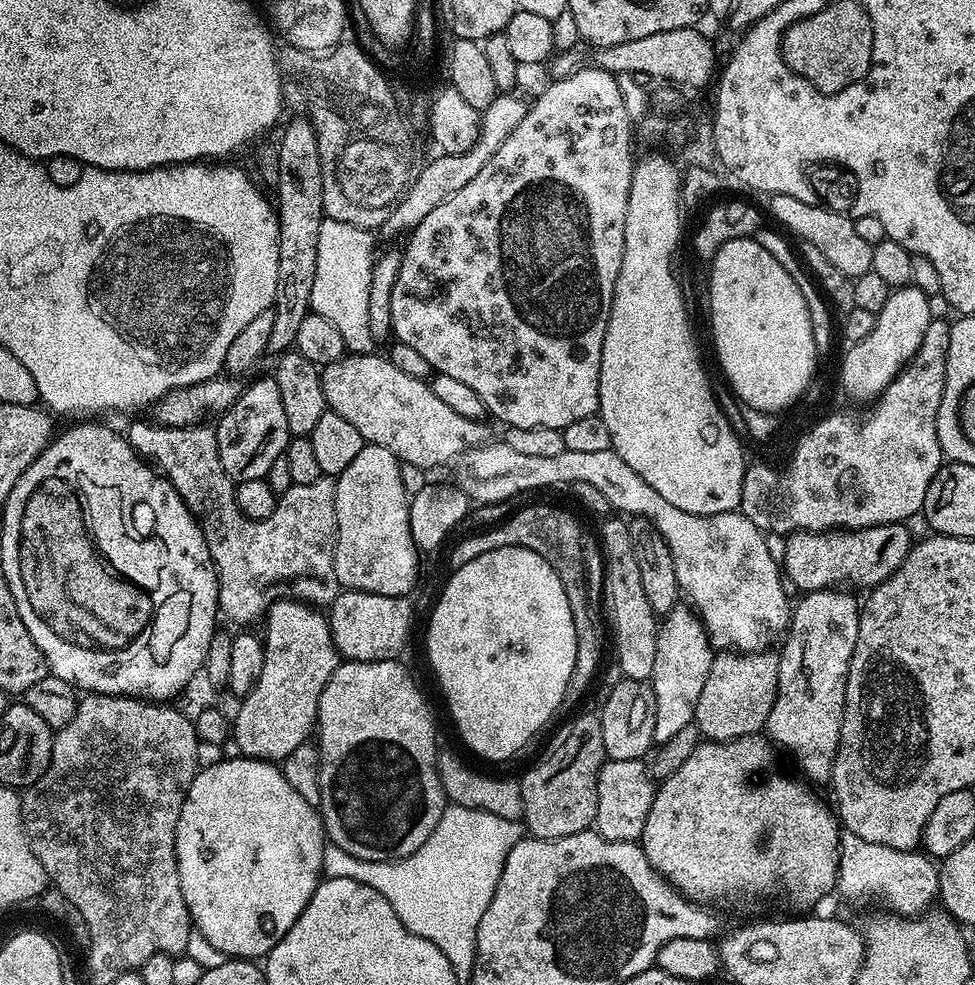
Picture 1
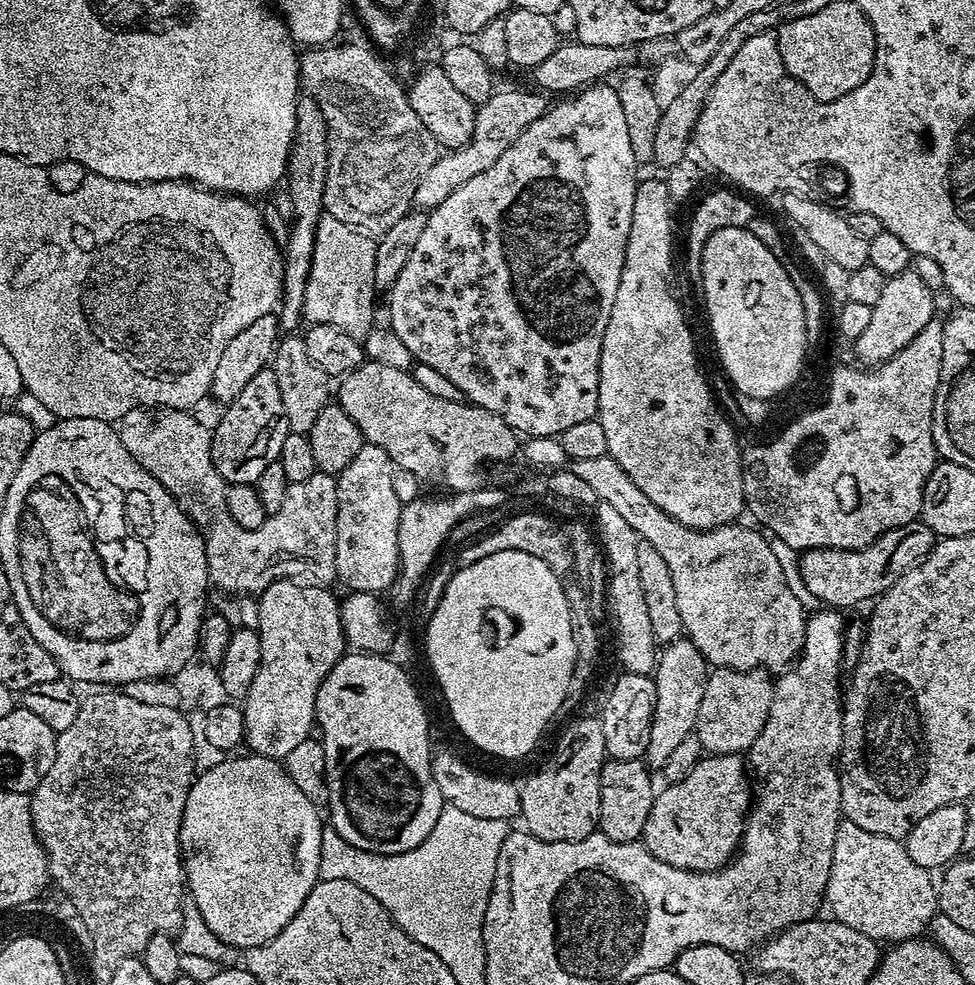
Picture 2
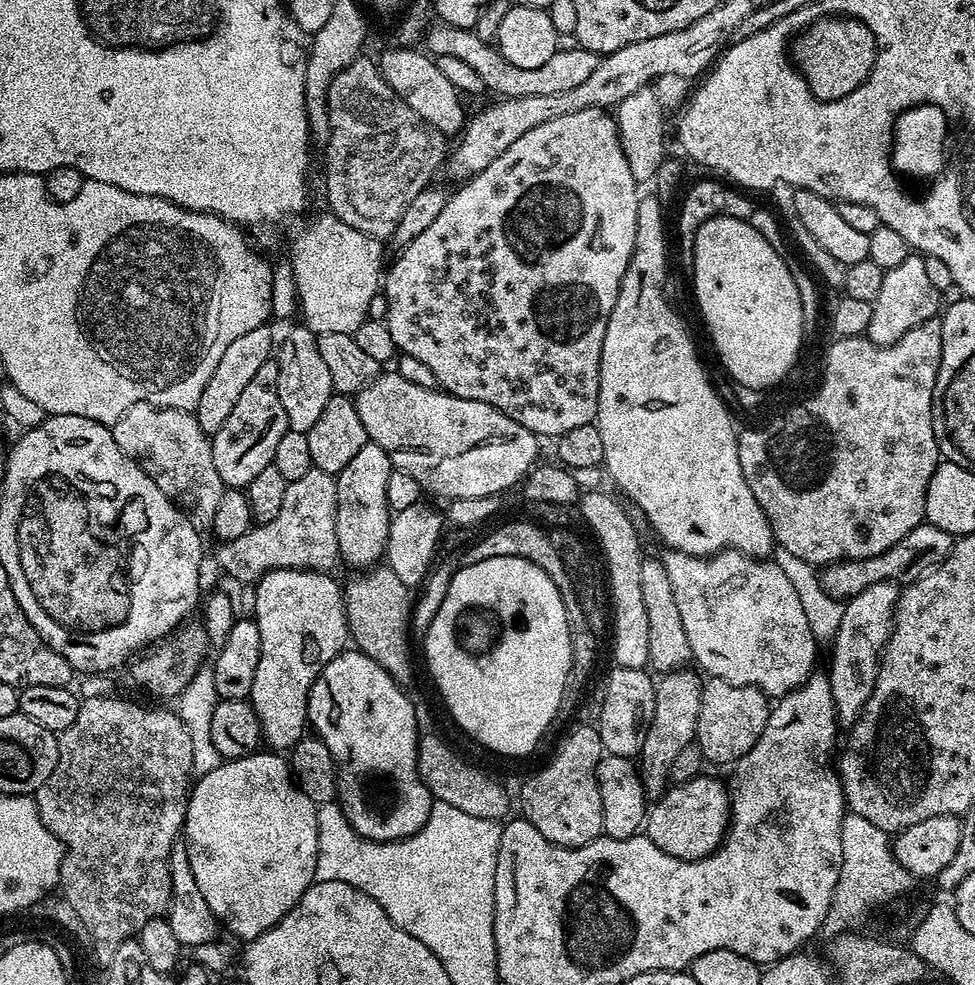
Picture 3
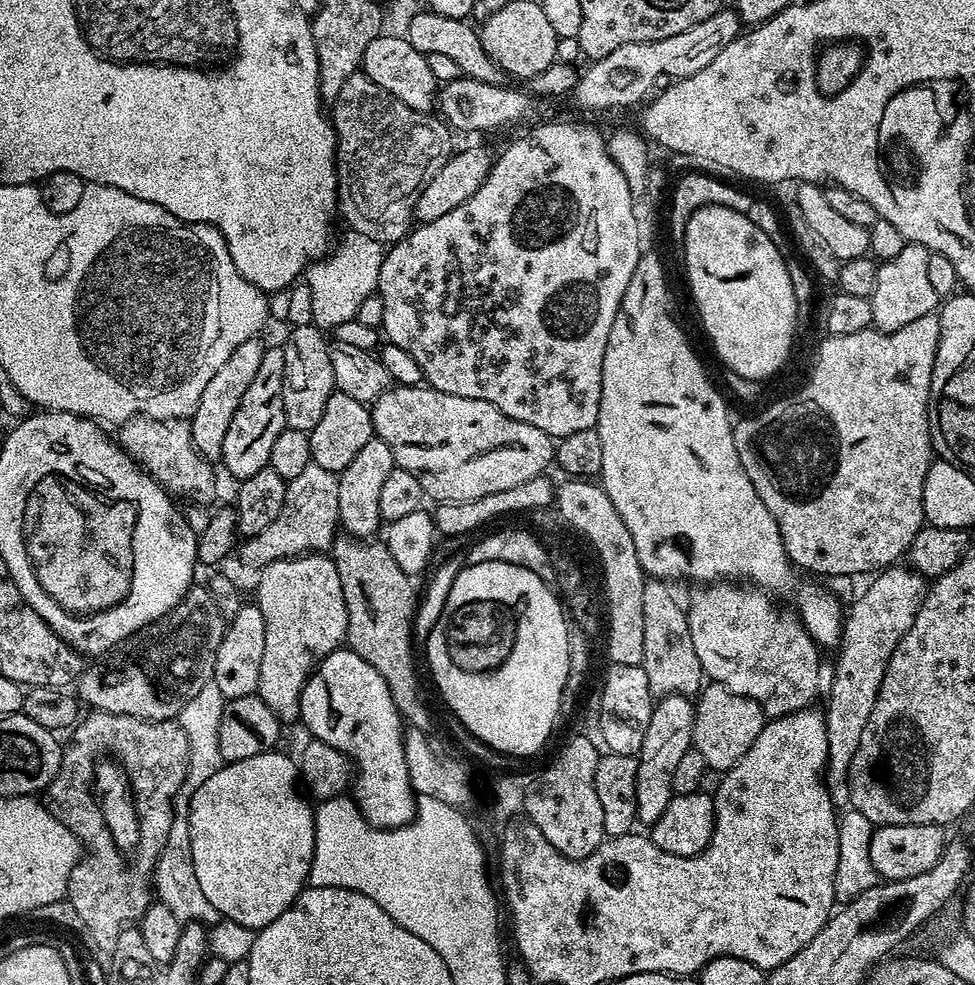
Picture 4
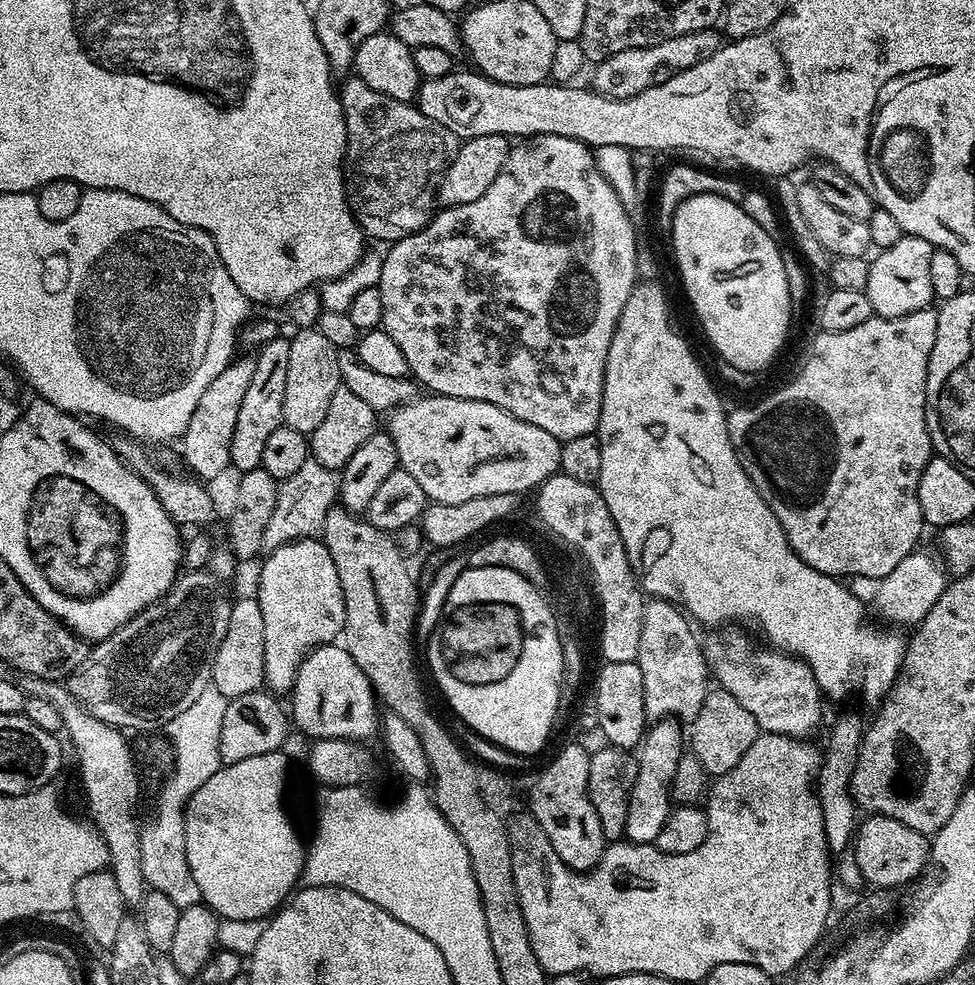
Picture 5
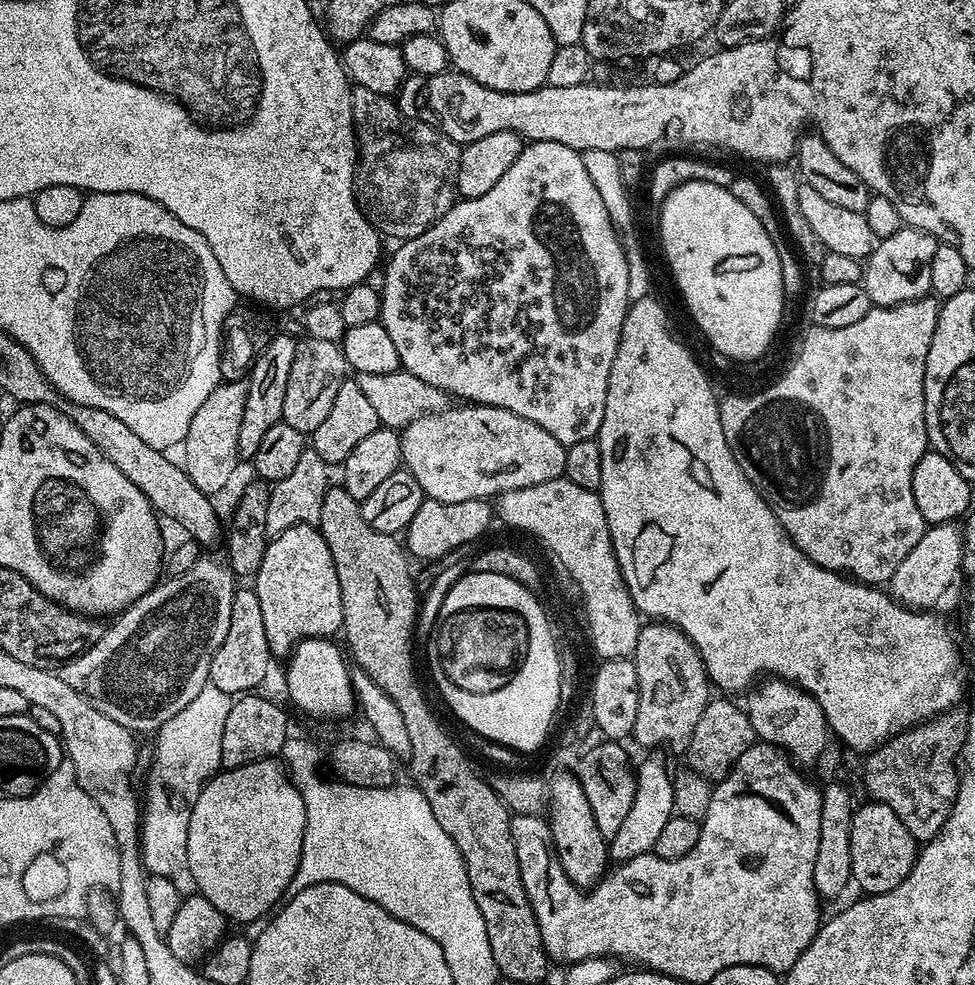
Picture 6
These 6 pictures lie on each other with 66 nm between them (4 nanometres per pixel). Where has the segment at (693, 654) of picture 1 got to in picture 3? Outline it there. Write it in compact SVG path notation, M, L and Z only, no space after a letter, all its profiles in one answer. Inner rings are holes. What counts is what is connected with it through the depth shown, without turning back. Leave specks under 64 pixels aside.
M681 666L674 672L663 673L656 680L654 718L650 730L646 730L646 742L642 742L642 750L638 757L640 780L644 783L644 794L649 798L664 795L670 784L668 775L674 758L696 738L702 680L695 671L692 673L687 672L688 670L687 667Z

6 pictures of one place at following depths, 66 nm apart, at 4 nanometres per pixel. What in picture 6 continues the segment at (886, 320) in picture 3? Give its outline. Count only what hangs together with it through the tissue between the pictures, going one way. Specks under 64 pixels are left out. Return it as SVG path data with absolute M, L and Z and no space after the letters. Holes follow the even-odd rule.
M901 226L894 234L883 237L864 264L862 283L866 294L870 294L873 305L889 308L929 295L932 292L930 265L937 243L929 232L907 226Z

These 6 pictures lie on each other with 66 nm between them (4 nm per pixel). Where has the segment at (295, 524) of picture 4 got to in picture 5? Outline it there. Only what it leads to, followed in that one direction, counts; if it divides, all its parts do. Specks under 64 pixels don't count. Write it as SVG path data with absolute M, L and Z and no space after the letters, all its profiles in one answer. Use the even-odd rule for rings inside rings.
M308 459L302 462L301 468L290 478L279 481L278 506L274 506L274 514L270 518L270 526L266 526L266 538L264 539L265 549L271 550L283 544L289 544L295 540L307 540L316 538L323 533L326 514L337 507L338 504L338 476L326 466L319 464L317 460Z

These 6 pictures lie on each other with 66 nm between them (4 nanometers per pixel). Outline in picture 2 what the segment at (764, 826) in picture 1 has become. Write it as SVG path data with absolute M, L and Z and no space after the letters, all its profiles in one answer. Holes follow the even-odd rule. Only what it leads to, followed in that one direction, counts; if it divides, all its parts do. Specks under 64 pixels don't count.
M705 755L686 774L686 778L673 780L655 793L650 818L646 818L642 843L645 848L662 862L670 866L685 868L691 872L714 872L724 867L735 857L740 841L744 838L744 825L754 803L754 792L750 787L750 776L746 771L746 760L743 755L713 756Z

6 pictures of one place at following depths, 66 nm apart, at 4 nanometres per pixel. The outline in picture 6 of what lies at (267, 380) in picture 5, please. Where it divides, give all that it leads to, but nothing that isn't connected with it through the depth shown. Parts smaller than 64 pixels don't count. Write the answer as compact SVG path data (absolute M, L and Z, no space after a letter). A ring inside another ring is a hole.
M273 335L262 354L252 364L252 371L246 377L246 410L242 414L242 426L238 429L238 450L241 457L252 457L258 450L258 445L262 443L263 436L270 431L270 426L281 423L282 402L286 399L286 382L290 379L290 366L294 362L296 342L295 335Z

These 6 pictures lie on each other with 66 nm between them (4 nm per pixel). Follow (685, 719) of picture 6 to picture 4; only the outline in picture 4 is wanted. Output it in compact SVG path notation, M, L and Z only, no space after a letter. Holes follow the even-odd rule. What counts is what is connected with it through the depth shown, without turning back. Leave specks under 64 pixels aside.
M655 578L645 579L642 594L642 666L650 682L653 697L687 696L699 693L706 677L694 654L685 605L676 601L671 583Z

